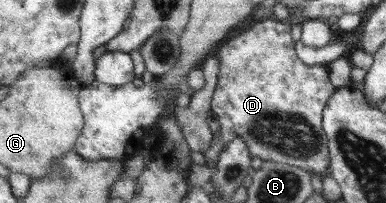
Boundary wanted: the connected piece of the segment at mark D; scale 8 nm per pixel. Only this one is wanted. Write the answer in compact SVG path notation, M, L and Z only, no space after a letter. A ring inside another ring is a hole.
M263 18L259 21L251 23L249 26L244 27L239 32L227 37L221 44L219 44L219 50L217 50L217 61L219 61L219 70L217 74L216 84L212 97L210 100L210 110L215 115L219 128L214 132L210 145L202 152L205 165L213 169L214 164L217 162L220 150L225 148L225 145L233 138L238 136L243 139L247 152L250 156L257 156L259 160L268 160L269 162L281 162L283 164L289 164L289 166L296 166L307 171L312 175L320 175L325 172L325 169L329 164L328 148L326 145L326 136L322 131L322 111L327 104L327 98L333 94L336 89L328 80L328 74L325 66L306 66L303 62L299 61L294 52L294 42L291 40L291 33L289 33L291 22L289 21L277 21L275 18Z

